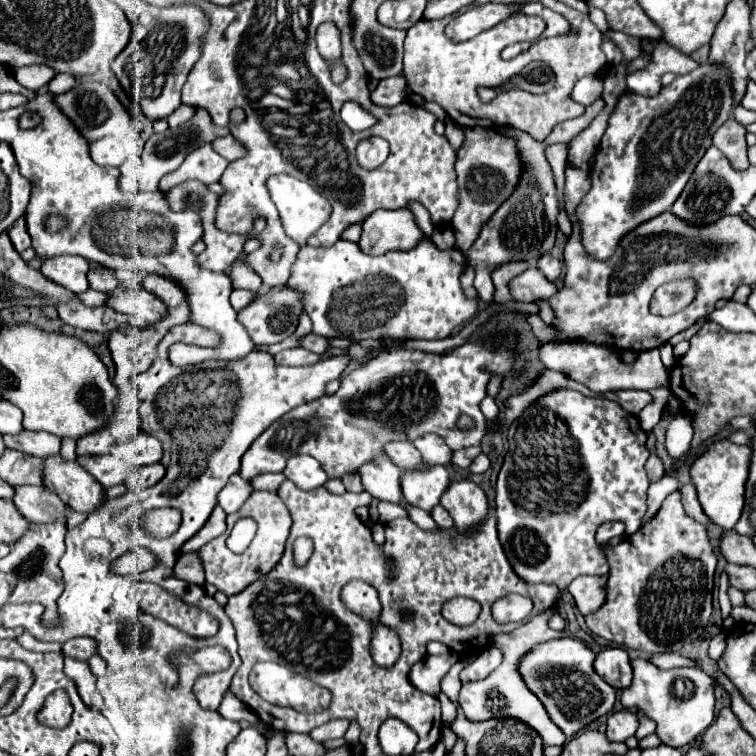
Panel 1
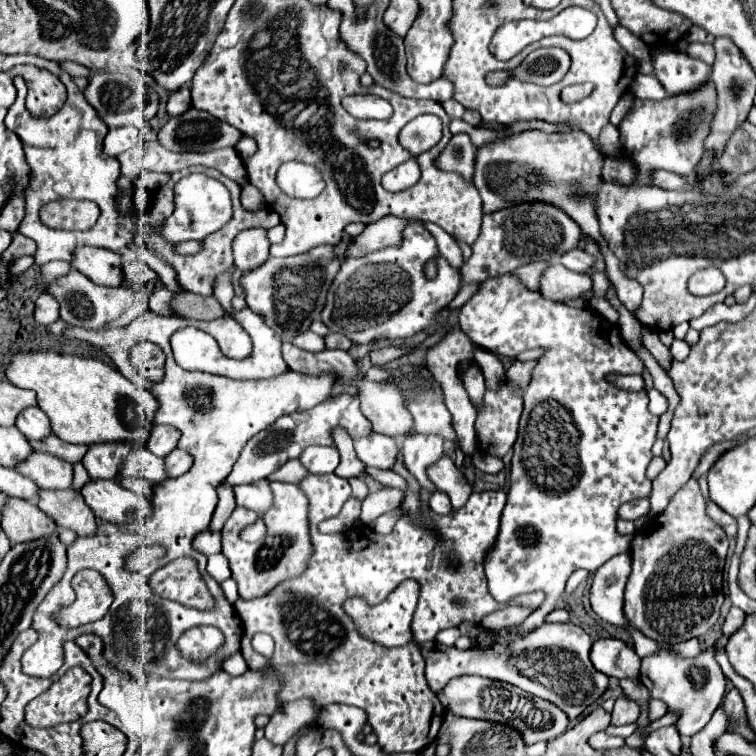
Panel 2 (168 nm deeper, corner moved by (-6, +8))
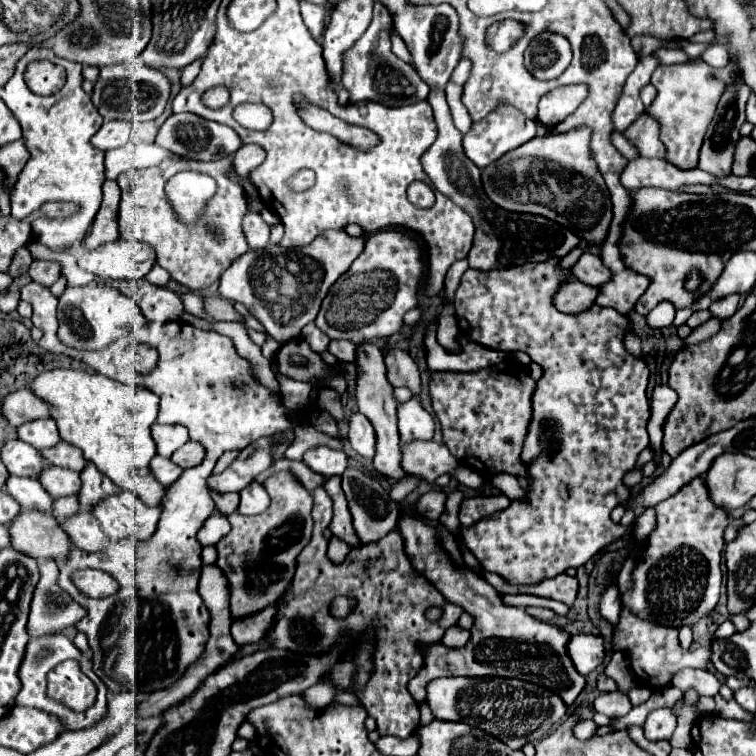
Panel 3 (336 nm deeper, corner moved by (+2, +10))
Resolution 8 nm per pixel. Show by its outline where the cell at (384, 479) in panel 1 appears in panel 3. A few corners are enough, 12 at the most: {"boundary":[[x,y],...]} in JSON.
{"boundary":[[361,412],[349,414],[349,442],[373,458],[375,432]]}

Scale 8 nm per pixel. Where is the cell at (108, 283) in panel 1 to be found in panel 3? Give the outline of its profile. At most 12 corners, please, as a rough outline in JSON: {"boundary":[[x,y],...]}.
{"boundary":[[155,266],[147,276],[149,282],[165,286],[171,274]]}

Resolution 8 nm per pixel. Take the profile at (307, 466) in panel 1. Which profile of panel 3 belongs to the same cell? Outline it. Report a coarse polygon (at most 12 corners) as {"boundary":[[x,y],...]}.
{"boundary":[[309,448],[303,456],[311,470],[331,478],[349,466],[343,450]]}

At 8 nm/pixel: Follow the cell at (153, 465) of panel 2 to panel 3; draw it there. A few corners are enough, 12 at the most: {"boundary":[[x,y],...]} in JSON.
{"boundary":[[153,458],[151,470],[171,486],[183,474],[171,458]]}

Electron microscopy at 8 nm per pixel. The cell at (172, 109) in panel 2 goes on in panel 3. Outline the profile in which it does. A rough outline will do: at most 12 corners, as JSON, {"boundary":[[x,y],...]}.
{"boundary":[[205,56],[185,66],[181,76],[183,86],[187,86],[199,74]]}

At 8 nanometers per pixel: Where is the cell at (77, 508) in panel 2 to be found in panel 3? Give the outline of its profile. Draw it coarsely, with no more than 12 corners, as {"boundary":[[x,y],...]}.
{"boundary":[[91,512],[63,522],[73,546],[103,552],[109,538]]}

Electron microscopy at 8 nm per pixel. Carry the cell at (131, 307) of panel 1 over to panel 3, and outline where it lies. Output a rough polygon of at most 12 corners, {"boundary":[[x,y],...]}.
{"boundary":[[205,296],[205,310],[225,322],[245,324],[233,304],[219,296]]}

